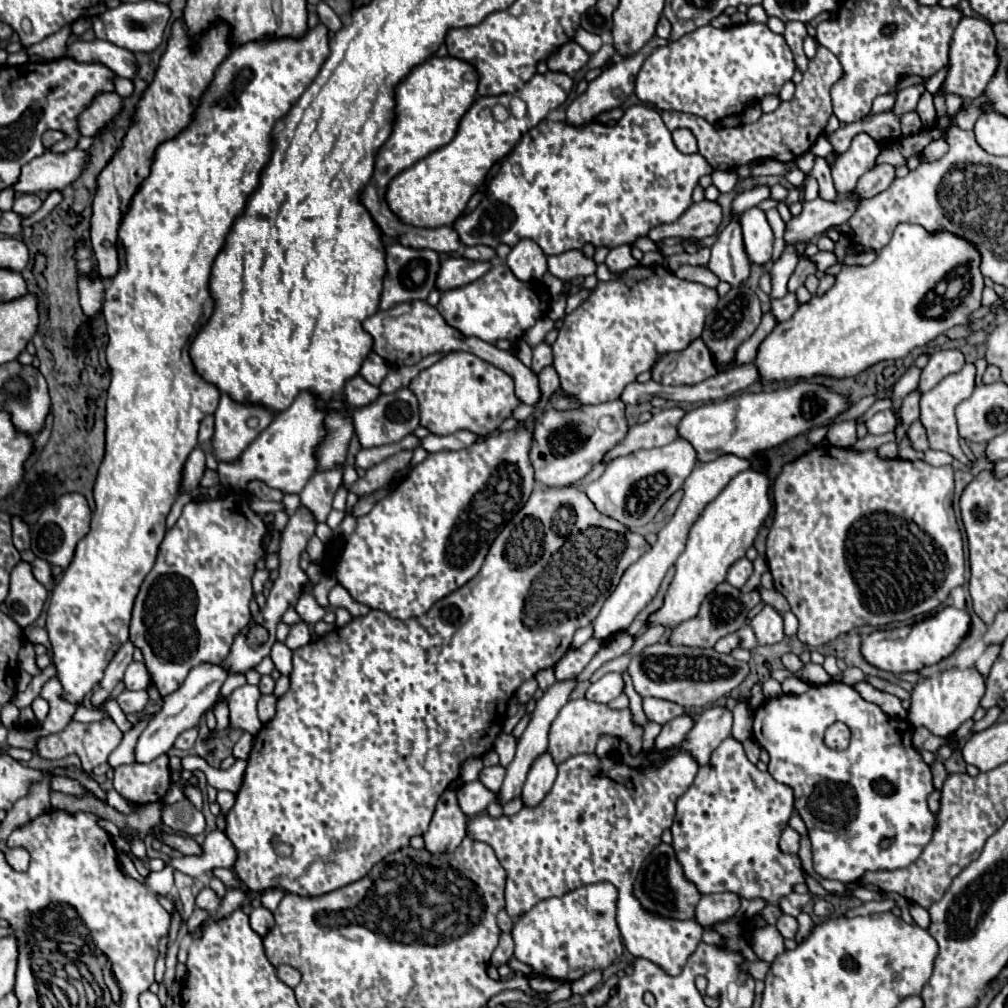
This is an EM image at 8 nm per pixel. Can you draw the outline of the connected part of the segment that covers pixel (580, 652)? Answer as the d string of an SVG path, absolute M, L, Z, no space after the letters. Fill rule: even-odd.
M589 639L583 647L575 649L575 651L567 651L561 661L553 667L555 669L555 679L557 681L567 681L567 679L573 679L577 677L585 667L587 663L591 661L591 657L599 651L599 647L603 645L603 641L599 639Z

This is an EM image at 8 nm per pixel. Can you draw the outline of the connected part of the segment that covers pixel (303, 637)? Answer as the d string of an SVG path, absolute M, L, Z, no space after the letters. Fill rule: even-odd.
M299 621L299 623L295 623L295 625L291 625L291 631L289 631L289 635L287 635L287 641L285 641L285 645L289 647L289 649L297 649L297 647L303 647L305 643L309 643L311 639L309 639L309 625L305 623L305 621Z

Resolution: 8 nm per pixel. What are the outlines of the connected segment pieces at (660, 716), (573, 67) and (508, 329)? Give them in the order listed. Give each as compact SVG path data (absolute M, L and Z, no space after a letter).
M647 697L647 699L643 699L643 713L647 715L647 721L665 725L671 719L685 715L687 711L681 705L677 705L677 703L671 703L671 701L665 701L665 699Z
M569 41L549 55L547 65L551 71L565 71L567 75L573 75L579 69L583 69L587 61L589 61L589 53L579 43Z
M495 265L477 281L441 293L437 309L443 319L465 337L479 337L487 343L497 343L499 339L517 341L545 315L549 309L549 295L545 289L539 293L539 289L531 289L527 283L519 281L507 265Z

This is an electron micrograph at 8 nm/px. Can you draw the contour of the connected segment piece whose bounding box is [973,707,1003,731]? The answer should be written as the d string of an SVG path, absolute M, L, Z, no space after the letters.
M993 707L993 709L989 709L989 711L985 713L985 717L973 725L973 731L981 731L981 729L987 729L987 727L991 727L991 725L997 721L997 717L1001 715L1001 711L1003 711L1003 709L999 709L999 707Z

